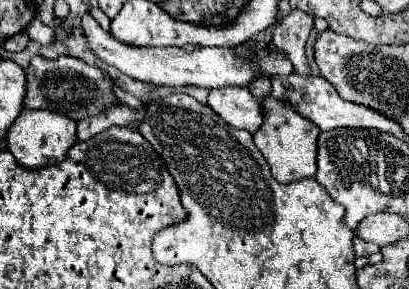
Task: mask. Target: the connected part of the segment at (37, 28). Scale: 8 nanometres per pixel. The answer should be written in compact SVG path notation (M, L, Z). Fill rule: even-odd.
M36 16L30 24L28 24L28 36L30 36L30 40L36 40L38 44L42 44L42 46L50 46L50 44L54 44L56 42L56 34L54 34L54 30L50 28L50 26L46 26L46 24L42 24L42 20Z

